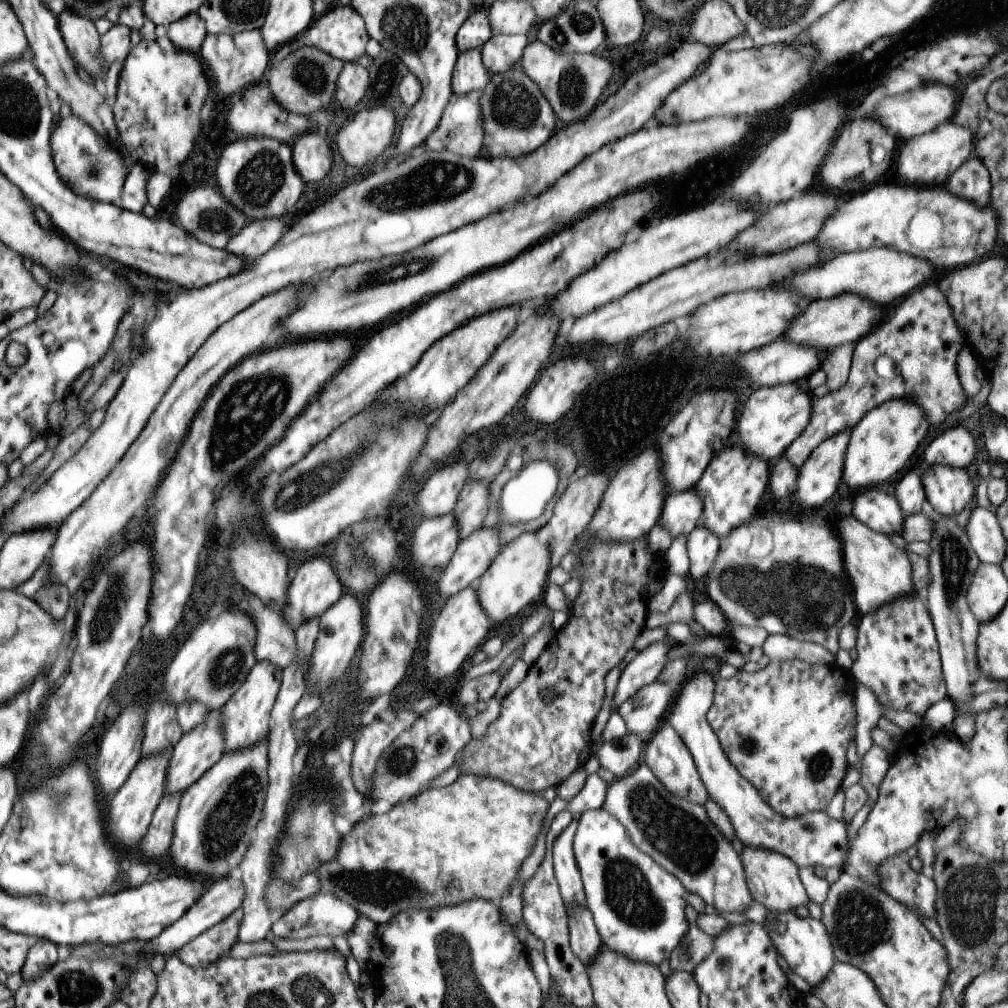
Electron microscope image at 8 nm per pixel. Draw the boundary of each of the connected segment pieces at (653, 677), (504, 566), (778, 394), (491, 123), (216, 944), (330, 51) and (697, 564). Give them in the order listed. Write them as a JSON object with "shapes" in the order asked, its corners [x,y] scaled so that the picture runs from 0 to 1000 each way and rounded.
{"shapes":[[[[661,636],[648,637],[634,646],[630,653],[618,663],[612,681],[606,690],[606,698],[614,701],[618,694],[622,694],[642,679],[652,676],[652,669],[663,659],[662,647],[666,644]]],[[[531,527],[515,530],[512,536],[497,542],[493,553],[470,578],[475,603],[479,603],[486,617],[495,617],[510,611],[521,601],[535,599],[541,587],[546,563],[543,539],[535,538]]],[[[790,378],[753,384],[741,395],[736,407],[732,408],[724,439],[747,452],[768,458],[801,423],[805,409],[805,393],[805,387],[794,384]]],[[[517,66],[516,69],[505,68],[497,73],[491,72],[478,87],[475,101],[479,128],[478,143],[483,147],[485,157],[501,155],[510,158],[519,155],[537,146],[550,132],[552,115],[549,108],[537,93],[535,86],[518,70]]],[[[240,900],[233,901],[227,909],[185,935],[174,948],[188,960],[203,960],[217,949],[227,949],[229,938],[236,934],[236,920],[241,910]]],[[[333,4],[329,8],[325,8],[319,15],[313,16],[303,30],[292,38],[295,46],[313,48],[341,63],[352,61],[356,56],[360,56],[365,39],[358,16],[348,6],[338,4]]],[[[688,523],[681,532],[683,569],[688,574],[700,571],[711,552],[713,536],[702,524]]]]}

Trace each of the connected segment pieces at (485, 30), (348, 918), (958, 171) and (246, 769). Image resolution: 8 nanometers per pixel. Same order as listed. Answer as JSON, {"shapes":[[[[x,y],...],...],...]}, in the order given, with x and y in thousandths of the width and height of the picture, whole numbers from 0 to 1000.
{"shapes":[[[[467,10],[466,15],[459,21],[451,35],[455,52],[475,49],[482,40],[485,40],[487,34],[483,15],[479,10]]],[[[314,886],[309,891],[303,891],[291,897],[283,905],[272,910],[268,924],[273,930],[284,932],[304,932],[311,929],[324,929],[326,931],[341,931],[342,925],[346,925],[354,913],[354,903],[340,895],[330,887]]],[[[969,155],[961,156],[948,167],[937,185],[943,192],[962,198],[969,206],[982,200],[982,175]]],[[[259,734],[249,742],[241,742],[237,746],[221,747],[191,778],[180,788],[177,805],[172,816],[172,829],[167,839],[164,855],[170,865],[199,872],[203,876],[217,870],[225,870],[227,865],[237,859],[243,843],[253,827],[253,819],[261,808],[262,792],[266,780],[265,736]]]]}

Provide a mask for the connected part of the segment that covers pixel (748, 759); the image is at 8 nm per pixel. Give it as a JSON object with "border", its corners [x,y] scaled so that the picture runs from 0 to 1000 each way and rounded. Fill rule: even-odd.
{"border":[[[793,653],[781,657],[763,656],[759,663],[748,668],[740,668],[735,664],[730,664],[730,668],[725,673],[721,673],[721,675],[709,671],[708,688],[705,700],[702,702],[700,708],[700,715],[709,727],[709,730],[711,730],[711,734],[713,734],[717,743],[717,748],[723,753],[729,764],[751,784],[753,790],[756,790],[758,796],[770,807],[773,807],[780,813],[786,813],[790,810],[816,804],[822,794],[826,792],[826,788],[831,785],[834,774],[842,762],[841,754],[839,753],[839,740],[849,729],[846,681],[847,677],[843,666],[835,664],[828,659],[800,661],[799,657],[793,655]]]}

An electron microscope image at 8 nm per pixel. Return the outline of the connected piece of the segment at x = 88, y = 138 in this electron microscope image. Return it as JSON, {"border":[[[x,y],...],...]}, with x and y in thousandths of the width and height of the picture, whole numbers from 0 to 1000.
{"border":[[[72,113],[53,121],[49,141],[55,171],[70,190],[93,199],[119,204],[126,167],[120,151],[114,145],[98,137],[87,123]]]}

